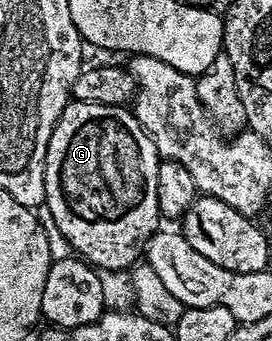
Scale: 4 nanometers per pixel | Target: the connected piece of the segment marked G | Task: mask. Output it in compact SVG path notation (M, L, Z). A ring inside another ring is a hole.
M70 101L64 108L58 123L52 129L51 140L47 145L46 164L44 165L44 193L46 201L45 210L50 210L50 219L54 227L75 247L77 254L85 259L91 267L99 272L126 271L133 268L143 258L146 244L150 238L160 230L160 216L158 213L158 198L156 197L156 173L160 156L156 145L153 143L145 128L134 115L133 110L125 106L113 107L112 105L100 105L99 103L80 103Z

